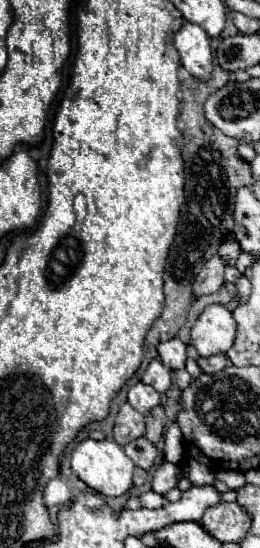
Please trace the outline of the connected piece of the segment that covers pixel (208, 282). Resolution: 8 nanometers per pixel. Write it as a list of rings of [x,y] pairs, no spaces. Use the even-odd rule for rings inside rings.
[[[215,254],[211,260],[207,260],[193,284],[193,292],[195,296],[205,296],[205,294],[215,294],[219,292],[219,288],[223,286],[223,270],[225,270],[227,262]]]

